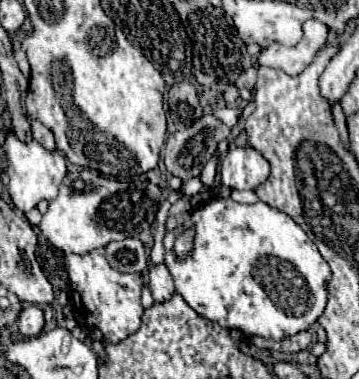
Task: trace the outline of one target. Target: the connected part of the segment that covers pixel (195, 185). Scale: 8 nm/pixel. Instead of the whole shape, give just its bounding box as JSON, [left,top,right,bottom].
[182,178,204,198]

